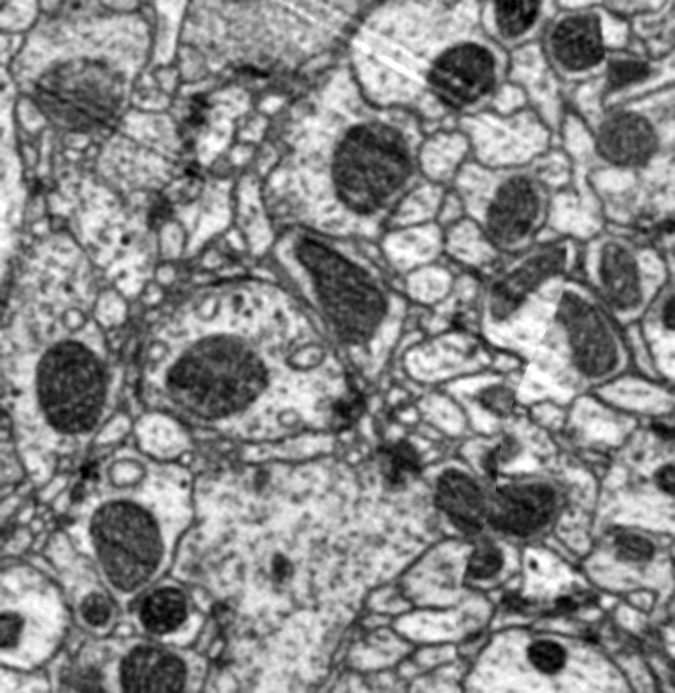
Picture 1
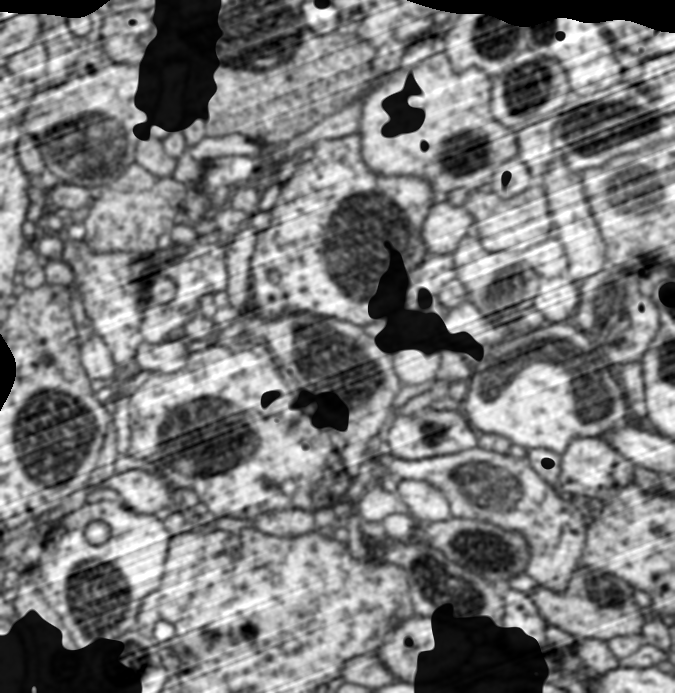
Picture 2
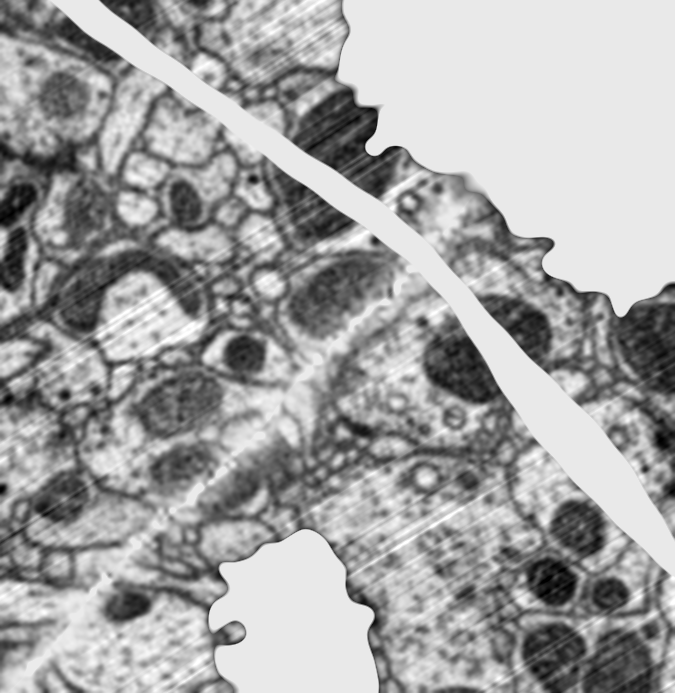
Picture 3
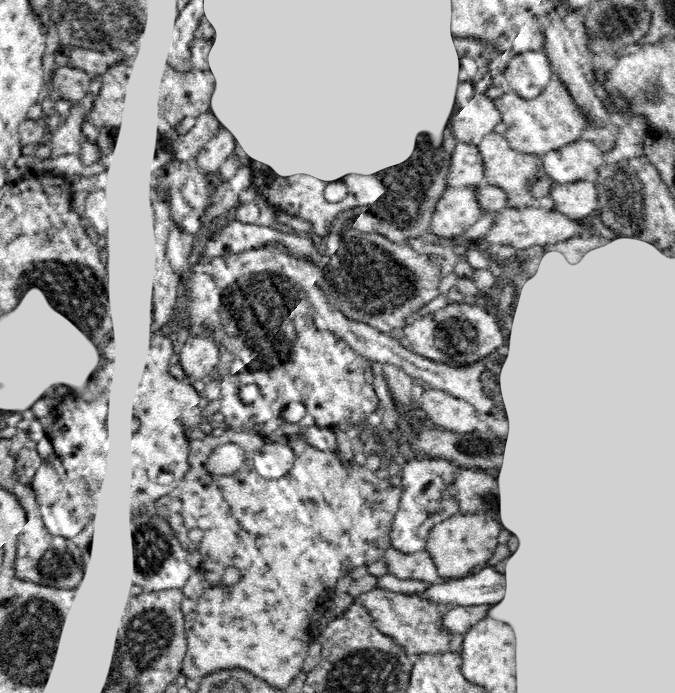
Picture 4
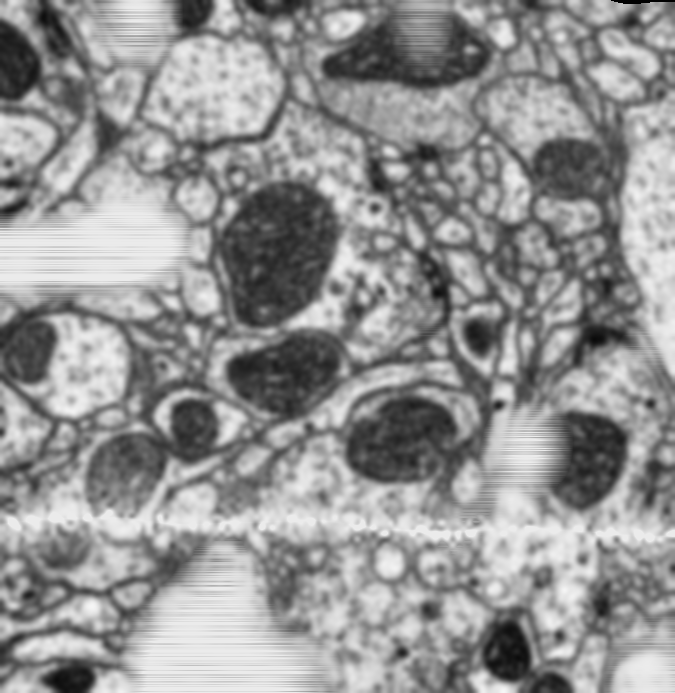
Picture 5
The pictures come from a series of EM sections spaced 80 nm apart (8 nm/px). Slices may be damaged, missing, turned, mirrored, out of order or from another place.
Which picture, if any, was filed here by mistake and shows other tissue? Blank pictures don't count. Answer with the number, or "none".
none

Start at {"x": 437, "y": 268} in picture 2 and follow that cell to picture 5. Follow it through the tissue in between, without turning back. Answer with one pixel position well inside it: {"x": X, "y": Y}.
{"x": 201, "y": 239}

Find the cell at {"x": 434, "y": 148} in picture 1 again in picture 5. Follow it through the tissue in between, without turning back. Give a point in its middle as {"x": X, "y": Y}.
{"x": 198, "y": 196}

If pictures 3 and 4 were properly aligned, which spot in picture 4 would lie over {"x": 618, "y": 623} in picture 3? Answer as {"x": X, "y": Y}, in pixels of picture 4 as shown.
{"x": 39, "y": 594}

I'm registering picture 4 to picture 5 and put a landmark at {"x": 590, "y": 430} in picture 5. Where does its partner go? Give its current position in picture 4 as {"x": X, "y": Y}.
{"x": 50, "y": 271}

